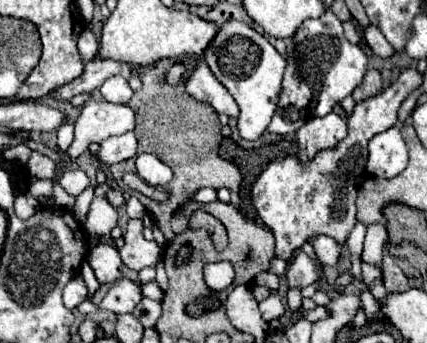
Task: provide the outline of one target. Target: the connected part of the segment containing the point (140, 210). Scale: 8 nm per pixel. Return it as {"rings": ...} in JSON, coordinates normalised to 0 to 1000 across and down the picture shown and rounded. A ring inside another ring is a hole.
{"rings":[[[307,571],[297,583],[297,630],[302,636],[335,636],[340,630],[340,601],[316,571]]]}

